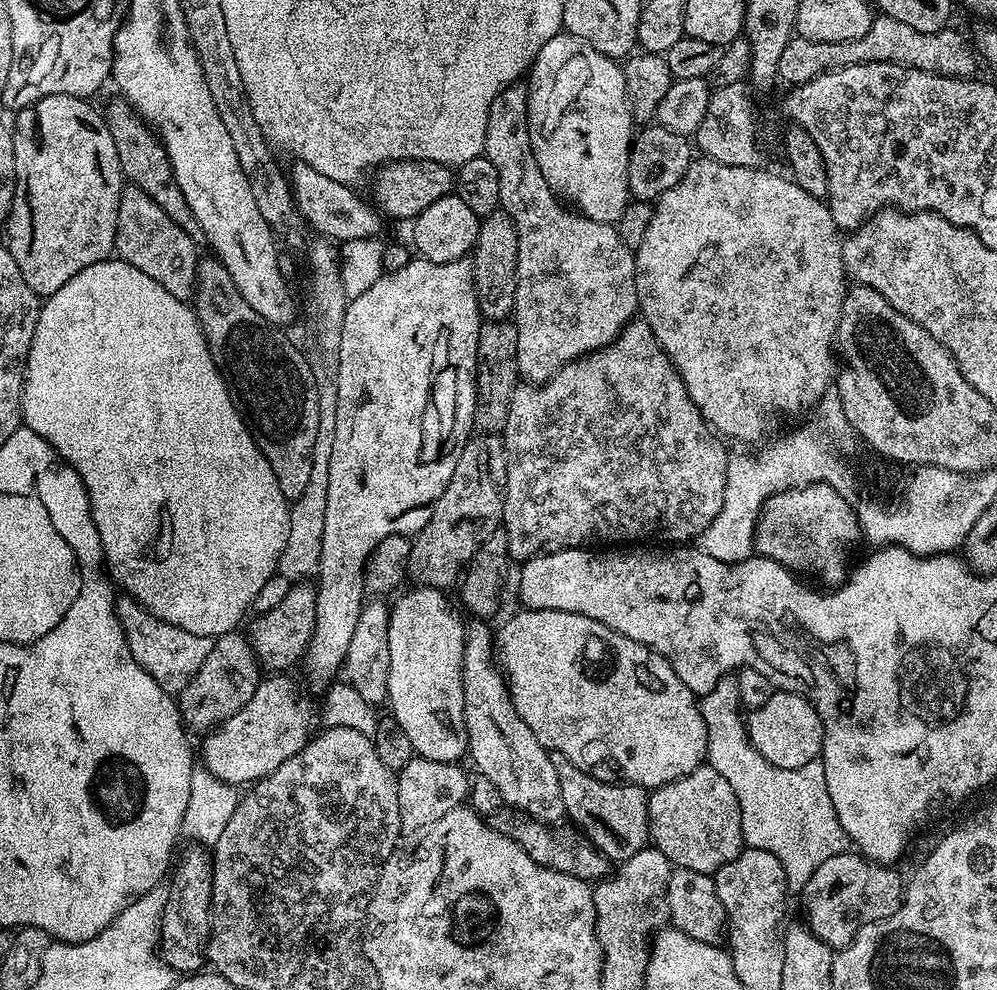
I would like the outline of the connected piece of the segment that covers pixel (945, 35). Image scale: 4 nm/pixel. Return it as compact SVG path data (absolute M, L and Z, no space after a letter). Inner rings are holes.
M880 14L873 19L870 30L854 42L814 42L796 36L788 43L786 50L782 50L782 58L778 58L778 76L788 86L795 86L851 64L897 64L939 76L971 77L975 73L972 71L976 68L976 60L978 64L977 53L966 36L952 31L951 27L940 32L913 30L911 26L898 22L898 18Z

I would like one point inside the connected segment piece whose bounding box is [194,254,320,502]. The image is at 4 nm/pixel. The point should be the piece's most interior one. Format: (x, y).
(275, 389)

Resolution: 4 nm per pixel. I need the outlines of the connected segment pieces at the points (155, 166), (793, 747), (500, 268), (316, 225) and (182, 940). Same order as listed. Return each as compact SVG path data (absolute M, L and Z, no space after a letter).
M116 98L116 101L109 106L106 119L110 138L114 138L114 147L118 150L120 168L124 171L125 181L131 187L142 190L154 202L158 202L158 206L166 210L166 218L170 218L170 222L178 222L178 226L182 226L182 230L186 230L186 234L190 234L192 240L203 241L202 226L198 226L198 218L194 218L190 202L186 202L182 190L178 190L174 170L170 166L163 144L160 143L160 137L153 133L139 112L123 98Z
M773 691L766 706L758 706L747 713L746 727L754 750L758 750L758 754L762 754L766 762L782 770L806 766L806 762L821 755L824 746L822 718L818 710L814 710L814 706L799 692Z
M499 207L480 221L479 234L472 251L476 297L485 319L505 320L515 309L517 284L517 230L513 219Z
M296 162L292 172L290 168L290 185L292 196L296 199L296 206L303 222L321 237L332 242L347 242L349 240L366 240L377 235L382 216L367 199L356 193L355 187L334 182L334 178L326 178L314 166L305 162Z
M192 847L196 848L181 860L179 857L171 869L172 884L167 885L166 910L160 923L158 951L176 974L195 974L205 967L208 933L212 930L212 862L203 847Z

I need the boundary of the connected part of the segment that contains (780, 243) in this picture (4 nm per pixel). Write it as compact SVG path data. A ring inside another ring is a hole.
M707 158L693 159L692 164L686 170L686 174L674 186L670 186L670 190L666 190L654 201L652 209L652 217L650 218L650 226L646 226L646 234L642 234L642 242L636 249L636 293L640 299L639 311L642 313L642 319L650 326L650 330L654 334L654 338L658 338L658 342L662 346L662 350L670 358L670 362L674 366L674 370L678 370L678 374L682 378L682 382L686 386L686 390L690 394L690 398L694 402L694 406L698 406L698 410L702 414L702 418L711 426L713 432L721 437L732 440L745 440L745 445L752 446L755 440L763 441L767 432L772 432L780 424L780 416L796 416L799 412L804 412L807 408L815 409L825 392L829 391L831 382L834 380L834 372L832 376L832 352L834 356L834 341L836 339L836 327L840 321L842 314L842 302L846 291L846 273L844 270L844 259L842 258L842 232L836 227L832 212L828 209L824 200L814 198L810 194L806 194L806 190L802 190L787 175L779 176L776 172L763 172L763 167L757 166L747 168L746 166L726 166L717 160L709 160Z

